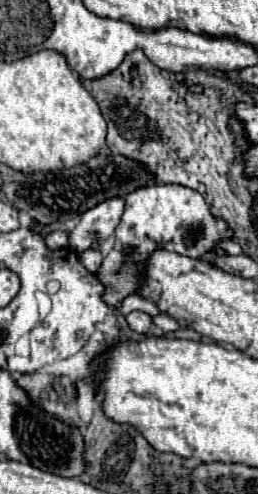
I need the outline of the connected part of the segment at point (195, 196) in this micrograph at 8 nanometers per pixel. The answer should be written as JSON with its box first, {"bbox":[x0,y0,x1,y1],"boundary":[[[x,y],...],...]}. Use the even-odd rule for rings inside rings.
{"bbox":[97,185,233,309],"boundary":[[[149,185],[147,189],[137,189],[125,197],[125,211],[121,223],[115,229],[115,245],[97,271],[97,279],[103,285],[101,299],[117,309],[121,301],[129,295],[137,295],[145,281],[145,271],[149,257],[157,249],[175,251],[179,255],[201,259],[205,253],[227,255],[219,245],[223,239],[231,239],[233,231],[227,221],[213,217],[203,195],[183,187],[183,185]]]}

